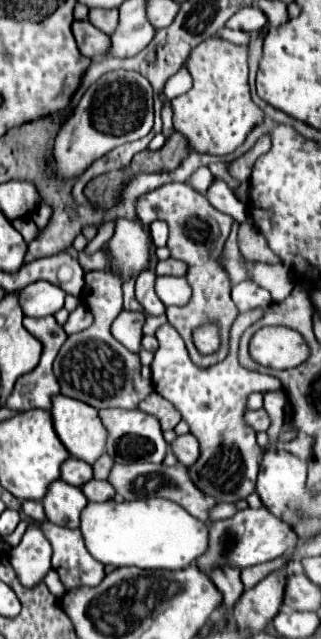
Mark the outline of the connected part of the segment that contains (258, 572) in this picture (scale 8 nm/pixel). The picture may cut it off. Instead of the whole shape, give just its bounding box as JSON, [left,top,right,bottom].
[241,555,287,589]

